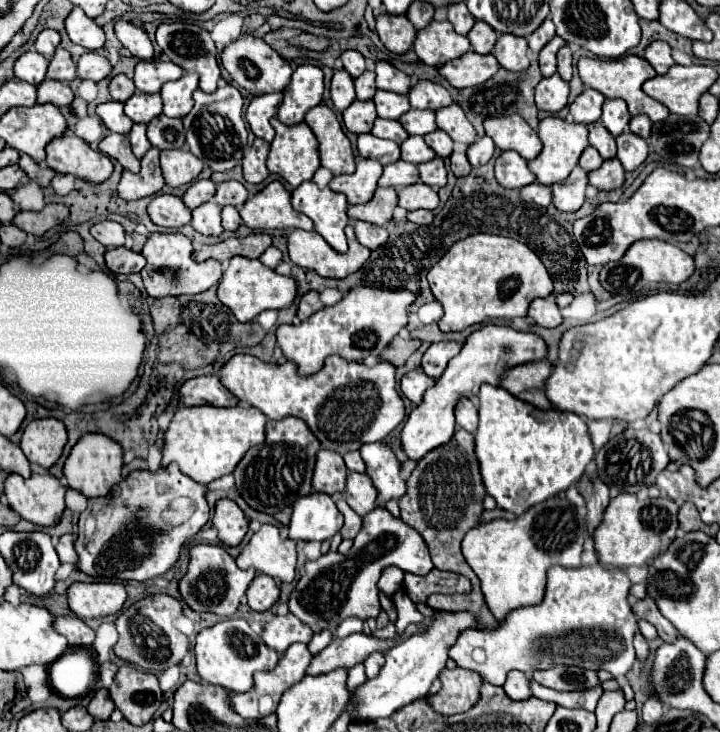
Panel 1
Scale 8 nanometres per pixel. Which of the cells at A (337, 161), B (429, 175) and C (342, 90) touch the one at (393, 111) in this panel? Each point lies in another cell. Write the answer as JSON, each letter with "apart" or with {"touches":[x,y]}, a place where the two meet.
{"A":"apart","B":"apart","C":"apart"}

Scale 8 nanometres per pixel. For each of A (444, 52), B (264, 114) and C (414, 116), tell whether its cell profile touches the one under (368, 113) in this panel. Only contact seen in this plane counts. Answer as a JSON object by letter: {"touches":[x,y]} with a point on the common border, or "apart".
{"A":"apart","B":"apart","C":"apart"}

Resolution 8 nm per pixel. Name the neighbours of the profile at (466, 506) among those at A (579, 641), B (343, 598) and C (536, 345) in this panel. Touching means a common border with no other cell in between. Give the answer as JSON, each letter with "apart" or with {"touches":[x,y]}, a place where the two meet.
{"A":{"touches":[489,631]},"B":{"touches":[415,529]},"C":{"touches":[436,447]}}

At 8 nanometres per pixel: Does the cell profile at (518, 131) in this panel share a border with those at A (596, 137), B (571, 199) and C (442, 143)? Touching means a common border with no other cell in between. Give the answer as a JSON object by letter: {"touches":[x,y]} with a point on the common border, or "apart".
{"A":"apart","B":"apart","C":"apart"}

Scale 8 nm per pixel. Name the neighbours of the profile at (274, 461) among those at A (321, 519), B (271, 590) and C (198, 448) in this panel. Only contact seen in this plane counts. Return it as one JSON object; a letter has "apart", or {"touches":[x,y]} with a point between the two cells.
{"A":{"touches":[302,497]},"B":"apart","C":{"touches":[252,446]}}

